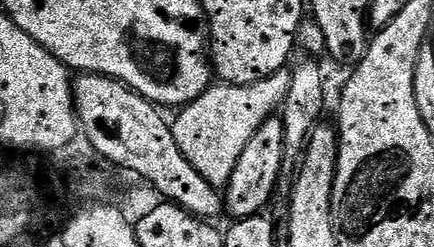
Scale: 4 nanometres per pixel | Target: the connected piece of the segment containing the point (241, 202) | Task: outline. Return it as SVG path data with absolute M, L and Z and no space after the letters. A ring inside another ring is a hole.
M273 114L254 130L254 138L242 150L242 158L234 166L226 187L222 192L222 199L227 215L232 215L233 221L245 220L251 216L259 216L265 211L264 207L272 200L276 192L276 183L284 172L284 143L286 134L282 130L279 115Z

